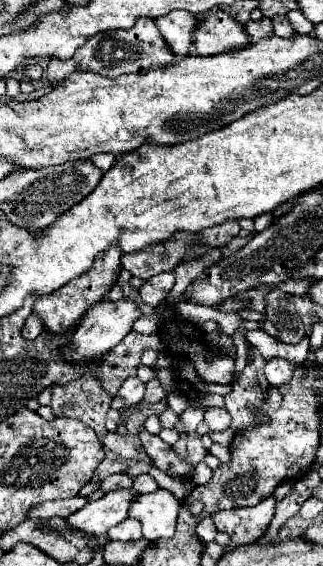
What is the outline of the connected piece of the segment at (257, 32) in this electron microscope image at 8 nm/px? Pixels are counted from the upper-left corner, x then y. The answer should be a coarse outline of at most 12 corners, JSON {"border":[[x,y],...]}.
{"border":[[260,18],[246,24],[254,40],[274,36],[272,18]]}

